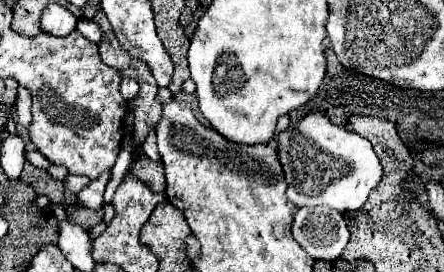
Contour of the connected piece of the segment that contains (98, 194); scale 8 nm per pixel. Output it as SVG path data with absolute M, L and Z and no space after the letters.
M107 170L99 178L95 178L87 188L83 188L79 192L79 202L87 208L103 208L103 192L105 192L109 178L111 178L111 170Z

